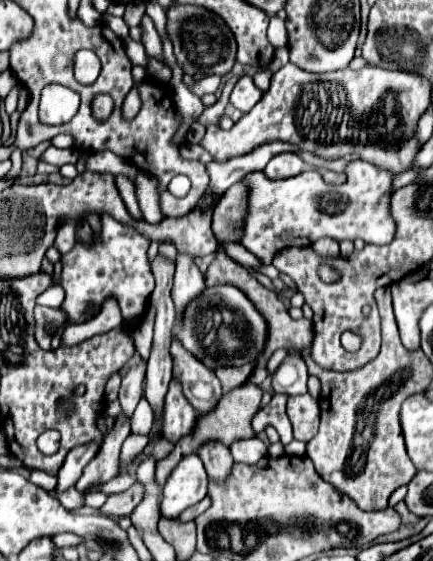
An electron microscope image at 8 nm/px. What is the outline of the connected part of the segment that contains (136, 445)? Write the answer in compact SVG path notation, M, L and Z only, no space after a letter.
M129 435L121 447L121 457L119 457L119 473L125 473L127 465L133 463L133 459L137 455L141 455L141 451L147 445L147 437L141 435Z

